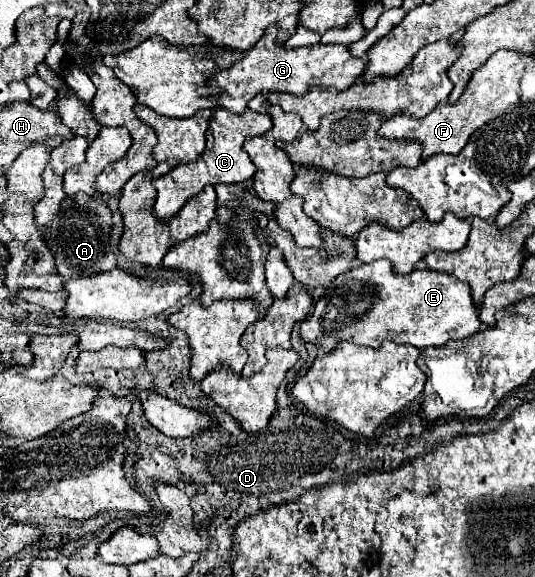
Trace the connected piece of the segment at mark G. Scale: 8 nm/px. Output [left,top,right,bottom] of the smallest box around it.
[207,25,365,115]

